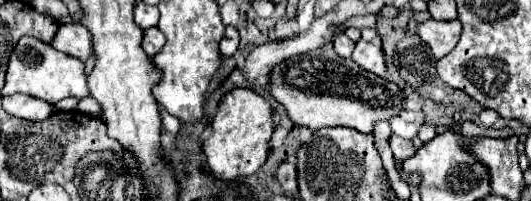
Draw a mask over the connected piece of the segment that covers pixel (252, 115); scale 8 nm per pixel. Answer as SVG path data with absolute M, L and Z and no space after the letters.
M235 88L225 94L213 118L215 134L203 142L211 172L219 180L235 180L255 174L269 156L269 140L275 130L273 110L265 96L251 88Z

